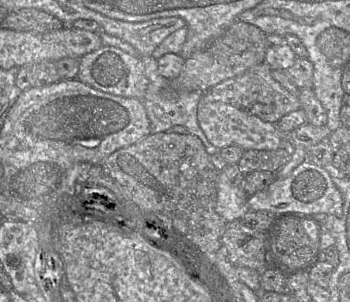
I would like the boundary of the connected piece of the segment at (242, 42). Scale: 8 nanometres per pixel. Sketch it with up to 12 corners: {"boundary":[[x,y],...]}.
{"boundary":[[236,20],[169,80],[206,92],[263,63],[267,34]]}

